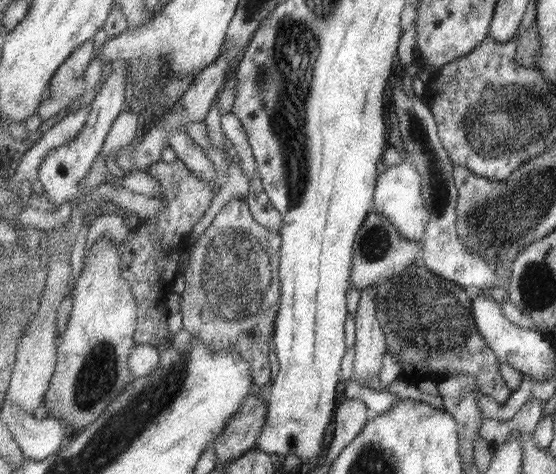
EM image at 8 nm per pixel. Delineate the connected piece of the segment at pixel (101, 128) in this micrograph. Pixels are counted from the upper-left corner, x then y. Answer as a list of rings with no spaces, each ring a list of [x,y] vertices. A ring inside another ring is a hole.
[[[118,60],[110,65],[110,76],[106,77],[100,92],[95,96],[91,103],[91,112],[88,116],[86,126],[81,131],[81,134],[69,144],[60,146],[58,149],[53,149],[50,155],[42,160],[38,178],[44,184],[48,194],[48,198],[52,200],[56,207],[66,202],[74,201],[80,192],[82,192],[82,180],[88,178],[94,162],[98,160],[98,154],[102,152],[104,140],[112,128],[112,124],[116,122],[116,118],[120,116],[120,112],[126,110],[126,82],[123,67],[126,61]]]

